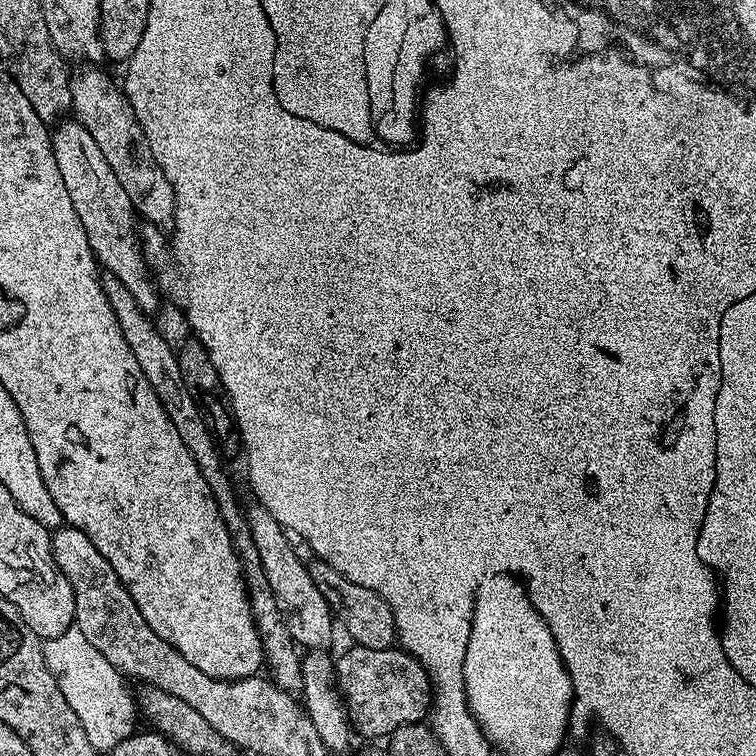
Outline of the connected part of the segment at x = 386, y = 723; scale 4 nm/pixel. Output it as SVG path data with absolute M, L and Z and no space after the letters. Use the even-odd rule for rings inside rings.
M361 644L348 646L348 649L334 660L334 679L336 687L348 711L348 720L357 733L364 736L387 738L398 726L421 723L429 715L432 706L432 683L428 671L410 653L399 646L386 650L370 650Z

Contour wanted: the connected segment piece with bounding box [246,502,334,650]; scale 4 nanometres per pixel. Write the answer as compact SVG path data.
M253 503L253 508L247 509L246 517L250 534L254 538L254 546L258 546L258 554L262 558L262 570L266 574L266 582L270 582L270 590L274 590L274 602L278 605L278 614L282 614L282 622L286 622L286 630L290 630L292 639L297 645L304 650L324 650L329 646L332 640L332 620L334 624L334 613L326 602L326 598L322 598L322 590L318 590L316 585L316 577L312 575L309 565L300 561L298 553L292 549L289 533L274 518L274 514L270 514L270 510L266 510L263 504Z

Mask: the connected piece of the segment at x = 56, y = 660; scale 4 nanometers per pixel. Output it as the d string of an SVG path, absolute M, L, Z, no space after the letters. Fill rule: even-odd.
M75 626L68 628L66 634L58 634L58 638L43 641L42 647L46 666L56 680L58 690L62 690L62 698L66 698L70 710L78 714L78 722L82 722L90 746L101 754L111 754L114 746L133 736L138 728L136 696L128 689L129 681L113 664L106 662L98 650L94 650L86 634Z

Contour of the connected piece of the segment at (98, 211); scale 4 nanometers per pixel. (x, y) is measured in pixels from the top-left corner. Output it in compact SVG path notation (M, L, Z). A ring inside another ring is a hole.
M75 118L61 119L51 129L50 139L54 162L58 162L58 174L62 174L66 190L70 190L70 202L74 202L74 210L78 210L78 219L82 222L82 230L86 230L90 250L96 255L103 271L116 276L118 282L122 282L122 286L130 290L143 312L155 313L158 288L153 277L152 280L148 277L148 264L144 261L144 252L140 249L139 242L136 241L136 209L130 198L126 198L122 182L114 178L114 170L110 170L106 158L102 158L98 142L90 138L90 130L86 130L86 126L82 126Z

